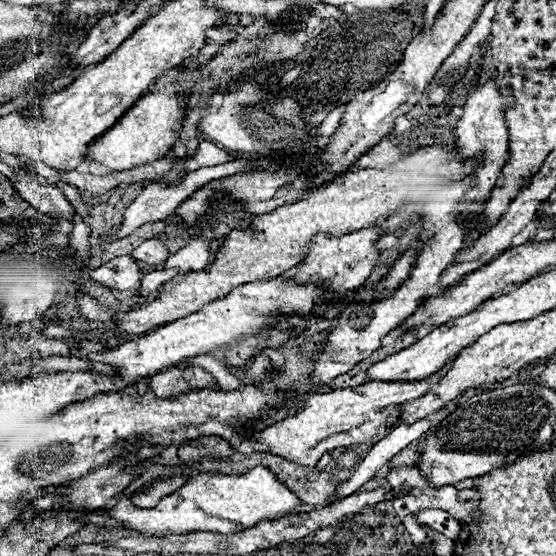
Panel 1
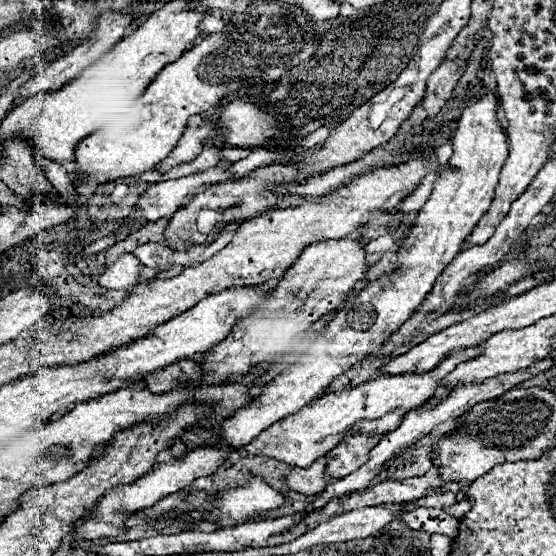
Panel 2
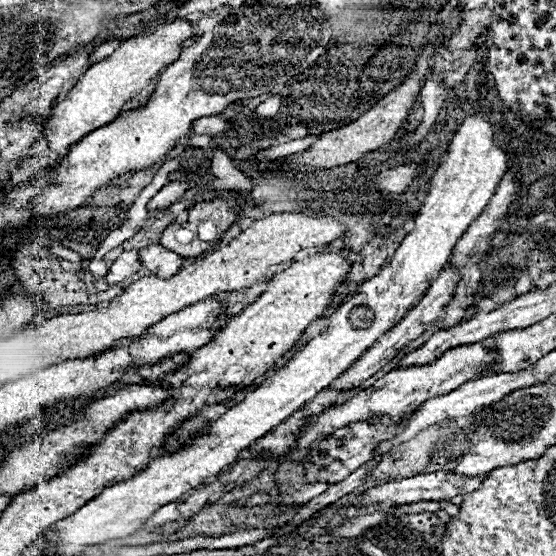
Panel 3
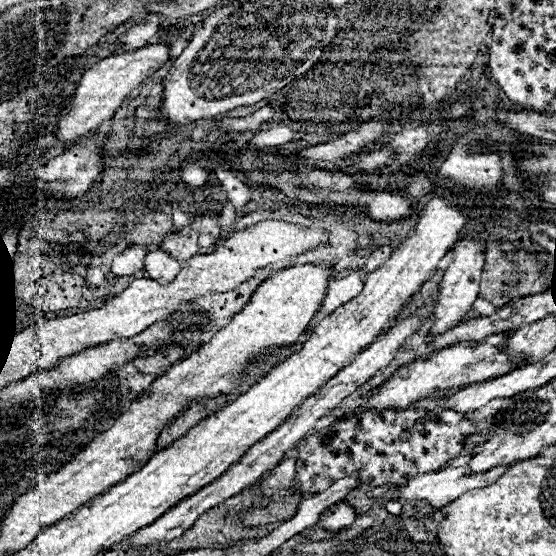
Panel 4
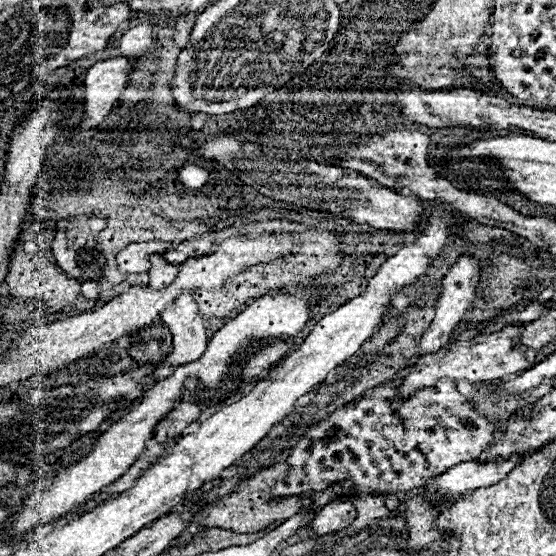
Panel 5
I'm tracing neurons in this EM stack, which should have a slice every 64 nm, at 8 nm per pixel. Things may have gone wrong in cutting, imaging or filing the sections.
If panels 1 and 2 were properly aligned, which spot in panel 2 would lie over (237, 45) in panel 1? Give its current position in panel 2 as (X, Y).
(237, 42)

